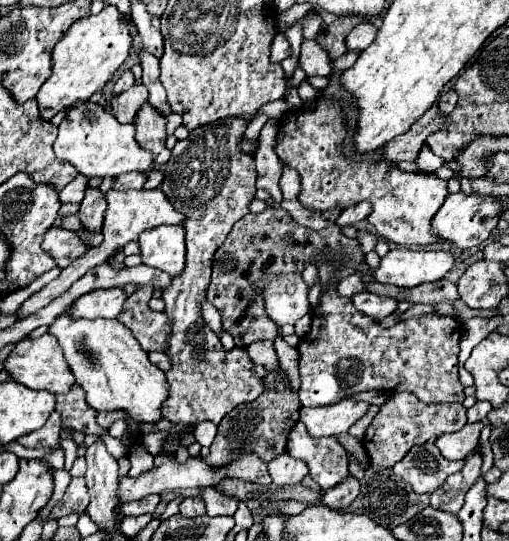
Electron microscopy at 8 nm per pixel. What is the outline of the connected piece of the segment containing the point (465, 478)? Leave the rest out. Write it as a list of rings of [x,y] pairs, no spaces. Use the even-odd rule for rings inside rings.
[[[475,453],[465,459],[465,467],[459,473],[449,475],[449,479],[435,493],[431,493],[431,507],[457,515],[459,509],[463,507],[467,491],[471,489],[471,485],[477,481],[479,475],[481,475],[481,453]]]

